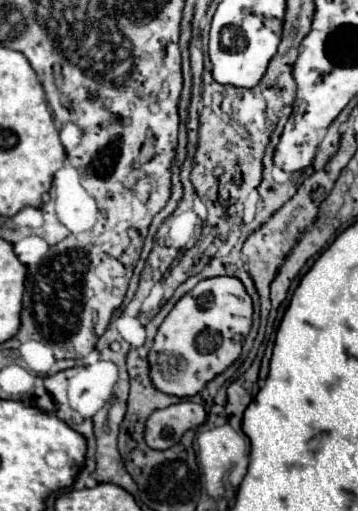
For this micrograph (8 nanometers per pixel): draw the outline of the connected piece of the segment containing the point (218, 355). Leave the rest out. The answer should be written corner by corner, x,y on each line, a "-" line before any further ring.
213,277
199,281
175,303
155,335
155,353
149,355
149,377
153,387
175,397
193,397
199,393
239,357
251,321
253,303
239,279

